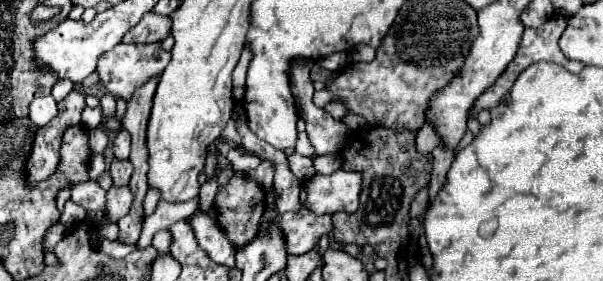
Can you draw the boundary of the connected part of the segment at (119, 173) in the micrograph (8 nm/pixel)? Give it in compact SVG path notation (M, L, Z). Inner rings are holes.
M112 160L112 164L110 164L110 176L112 176L112 184L114 186L128 186L130 176L132 176L132 164L128 160L126 162Z

